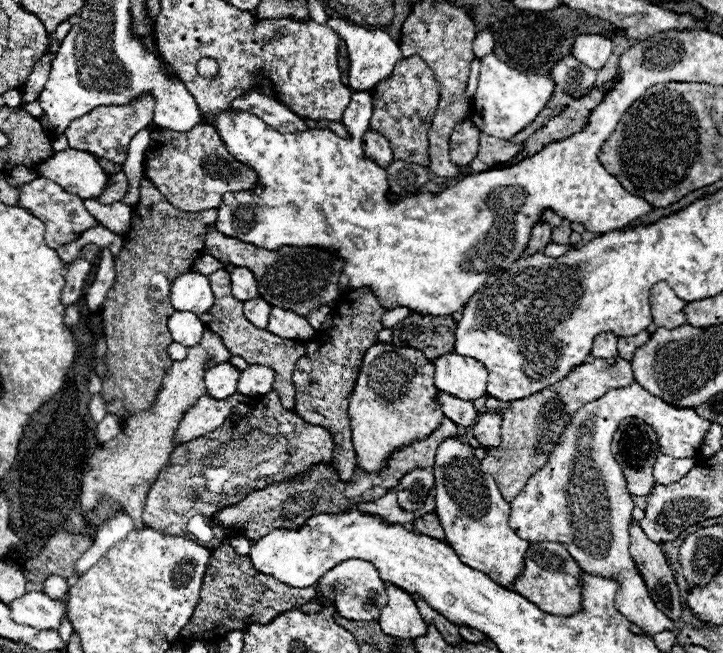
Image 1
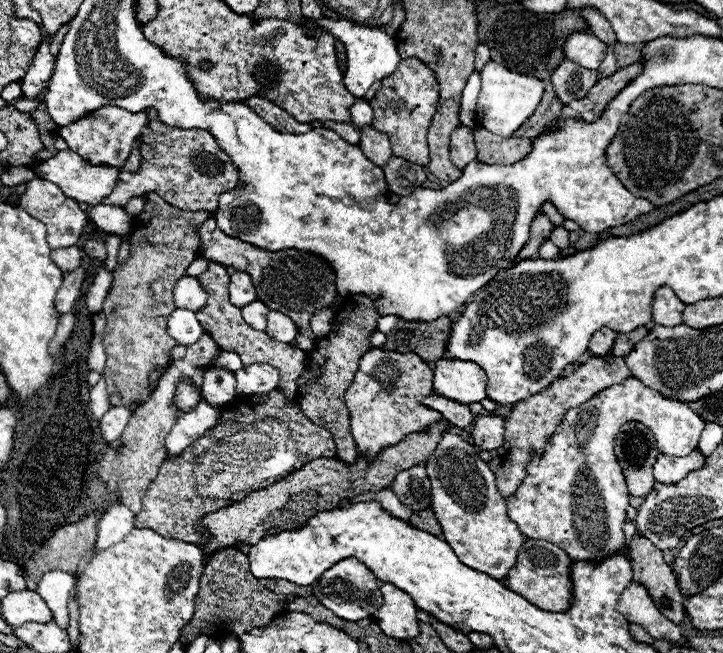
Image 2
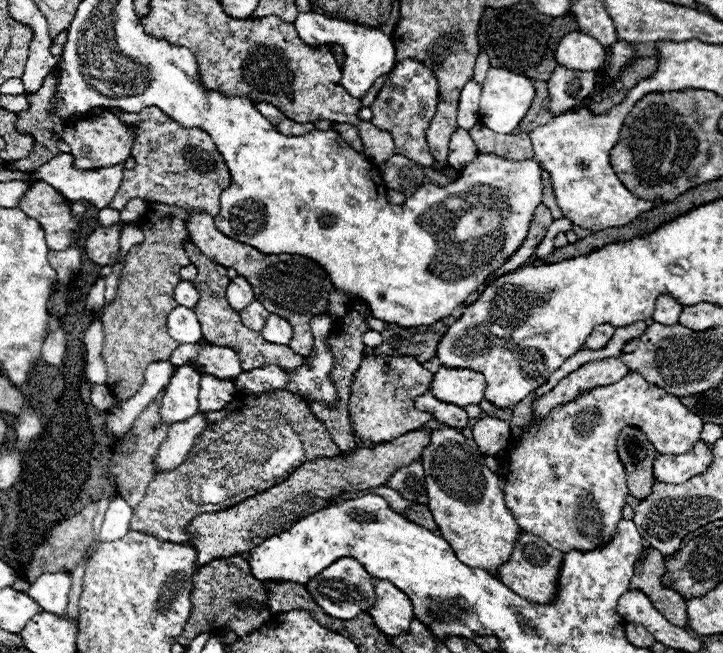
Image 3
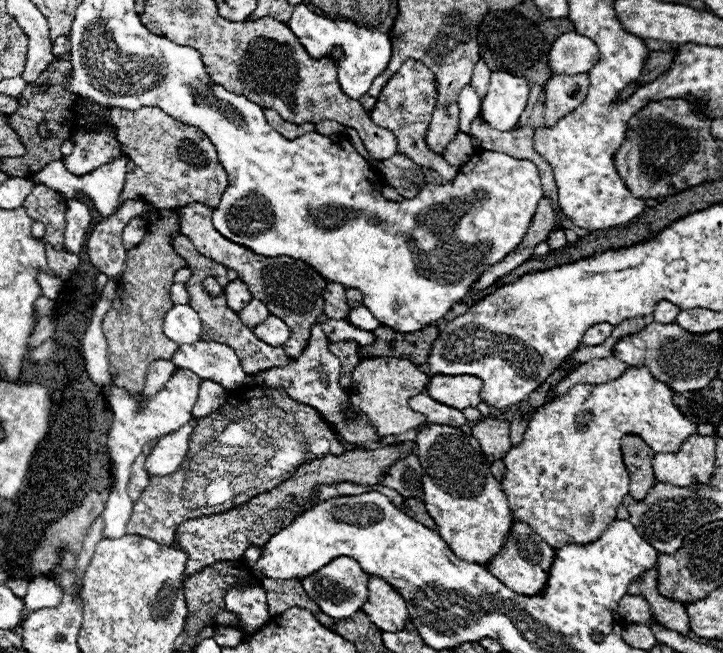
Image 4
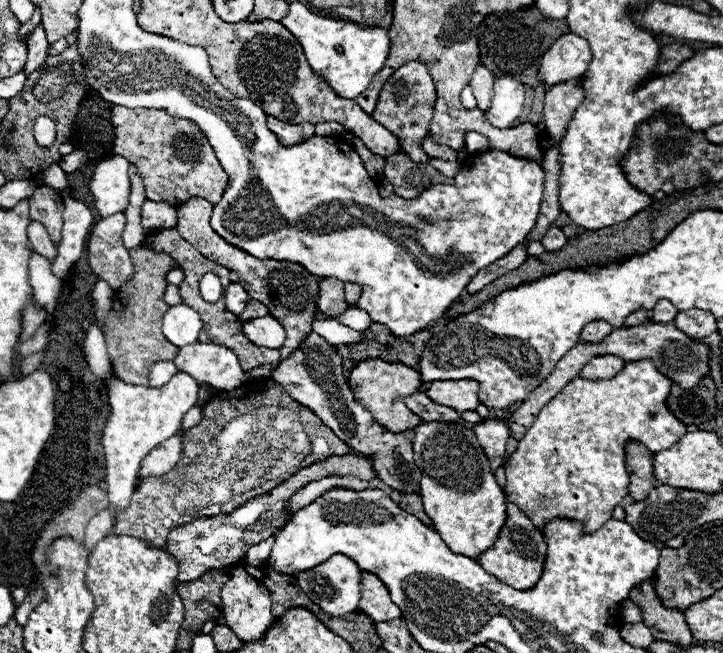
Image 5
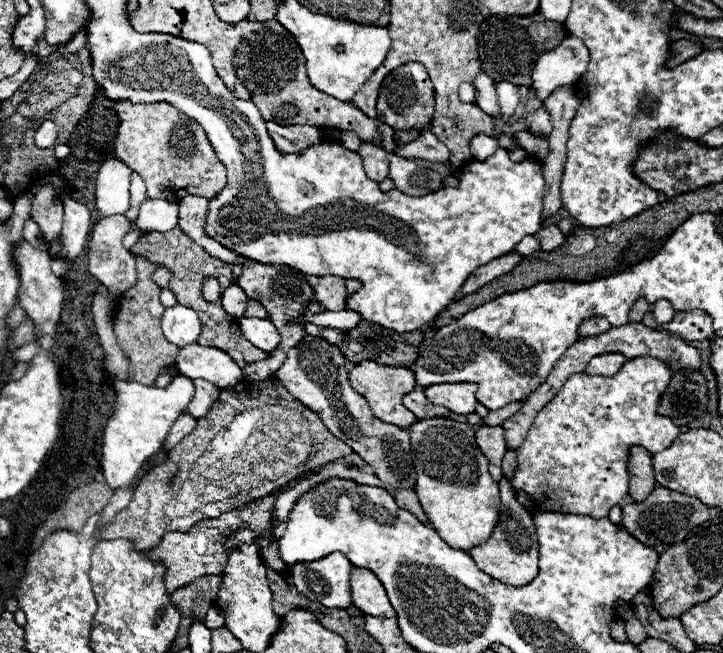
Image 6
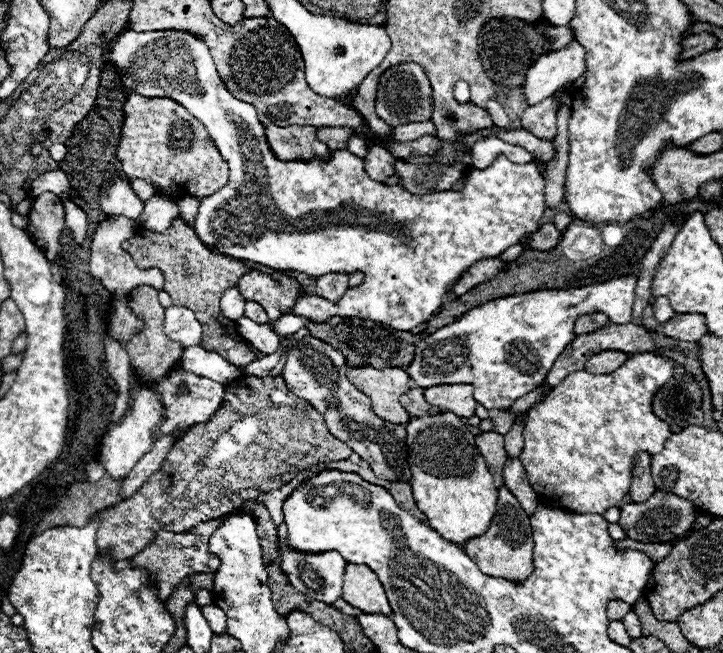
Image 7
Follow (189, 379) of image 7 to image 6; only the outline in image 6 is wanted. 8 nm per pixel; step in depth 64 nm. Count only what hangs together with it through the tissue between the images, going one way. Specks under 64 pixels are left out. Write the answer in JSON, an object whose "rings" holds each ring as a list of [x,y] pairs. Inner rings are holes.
{"rings":[[[194,380],[194,398],[186,406],[182,414],[190,414],[192,418],[200,420],[202,416],[208,414],[212,404],[220,398],[220,388],[210,384],[208,380]]]}

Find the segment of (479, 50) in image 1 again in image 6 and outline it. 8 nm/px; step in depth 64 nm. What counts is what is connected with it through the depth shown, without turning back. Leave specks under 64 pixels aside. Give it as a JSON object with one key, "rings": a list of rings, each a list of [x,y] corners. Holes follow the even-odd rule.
{"rings":[[[484,72],[478,74],[476,78],[476,106],[482,108],[486,114],[490,116],[498,116],[500,108],[498,108],[498,96],[496,96],[496,88],[492,84],[492,78]]]}

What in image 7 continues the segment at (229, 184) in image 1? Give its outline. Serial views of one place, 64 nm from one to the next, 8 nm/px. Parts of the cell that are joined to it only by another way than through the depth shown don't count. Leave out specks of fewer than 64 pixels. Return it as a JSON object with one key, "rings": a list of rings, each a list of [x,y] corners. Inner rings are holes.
{"rings":[[[130,94],[124,104],[126,120],[118,144],[118,160],[130,178],[150,180],[174,196],[210,196],[226,186],[228,164],[218,152],[206,126],[172,98],[144,98]]]}

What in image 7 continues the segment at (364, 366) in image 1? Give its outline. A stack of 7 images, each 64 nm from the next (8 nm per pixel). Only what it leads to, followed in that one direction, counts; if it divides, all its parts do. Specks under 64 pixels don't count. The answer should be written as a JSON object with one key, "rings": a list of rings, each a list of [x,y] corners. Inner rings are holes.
{"rings":[[[352,368],[348,372],[348,380],[358,386],[358,390],[366,392],[372,400],[372,408],[376,416],[394,424],[406,424],[410,414],[398,402],[398,398],[412,386],[410,376],[398,368]]]}

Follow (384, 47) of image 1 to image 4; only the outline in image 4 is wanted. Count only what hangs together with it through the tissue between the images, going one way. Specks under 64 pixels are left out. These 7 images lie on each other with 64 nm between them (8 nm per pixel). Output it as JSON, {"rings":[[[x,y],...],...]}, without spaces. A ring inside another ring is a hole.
{"rings":[[[304,4],[294,6],[292,18],[286,24],[294,32],[294,36],[302,42],[302,46],[306,48],[306,52],[308,52],[308,56],[312,60],[332,58],[334,46],[340,46],[344,50],[344,56],[334,60],[334,64],[336,64],[340,90],[350,98],[358,100],[364,92],[368,92],[372,80],[378,74],[382,74],[386,70],[388,62],[390,62],[390,56],[392,56],[390,36],[386,32],[380,32],[378,28],[358,26],[358,24],[354,24],[350,20],[332,20],[332,18],[310,12]]]}

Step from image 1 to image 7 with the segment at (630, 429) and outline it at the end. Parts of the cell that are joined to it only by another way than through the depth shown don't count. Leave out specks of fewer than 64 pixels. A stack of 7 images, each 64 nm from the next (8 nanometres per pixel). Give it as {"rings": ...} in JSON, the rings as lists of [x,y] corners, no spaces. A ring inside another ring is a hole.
{"rings":[[[640,452],[634,460],[634,472],[632,472],[632,484],[630,484],[630,496],[634,502],[646,502],[654,492],[654,480],[650,474],[650,454]]]}

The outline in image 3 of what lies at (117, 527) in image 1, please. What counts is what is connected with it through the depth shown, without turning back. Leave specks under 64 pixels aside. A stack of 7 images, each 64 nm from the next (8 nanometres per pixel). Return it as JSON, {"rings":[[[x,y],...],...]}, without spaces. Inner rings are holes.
{"rings":[[[116,494],[110,500],[110,506],[104,514],[104,522],[102,522],[98,540],[100,542],[114,542],[114,540],[124,538],[130,530],[130,518],[132,518],[132,508],[120,494]]]}

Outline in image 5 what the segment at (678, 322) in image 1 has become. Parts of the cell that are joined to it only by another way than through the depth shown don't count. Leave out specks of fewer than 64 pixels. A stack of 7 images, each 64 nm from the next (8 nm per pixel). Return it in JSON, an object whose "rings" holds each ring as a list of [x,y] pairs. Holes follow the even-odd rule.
{"rings":[[[660,300],[652,310],[652,320],[660,322],[660,324],[666,324],[666,322],[672,322],[676,318],[676,314],[678,314],[678,310],[674,308],[672,302]]]}

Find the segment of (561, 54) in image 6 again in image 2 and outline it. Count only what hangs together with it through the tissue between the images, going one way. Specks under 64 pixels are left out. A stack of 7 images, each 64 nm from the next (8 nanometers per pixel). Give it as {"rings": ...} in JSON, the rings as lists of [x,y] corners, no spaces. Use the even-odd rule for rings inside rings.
{"rings":[[[574,32],[564,44],[564,58],[582,64],[582,68],[598,70],[606,58],[606,44],[588,32]]]}

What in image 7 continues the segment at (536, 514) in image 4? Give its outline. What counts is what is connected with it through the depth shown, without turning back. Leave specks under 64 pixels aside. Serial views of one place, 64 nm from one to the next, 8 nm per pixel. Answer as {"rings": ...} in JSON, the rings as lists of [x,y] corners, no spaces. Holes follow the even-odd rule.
{"rings":[[[638,352],[612,374],[590,374],[586,370],[568,374],[558,388],[526,412],[494,408],[490,420],[494,432],[504,436],[516,418],[526,414],[520,462],[542,504],[582,514],[604,514],[628,494],[636,454],[662,452],[666,436],[672,434],[668,424],[658,420],[650,408],[654,392],[672,378],[672,368],[670,358]]]}

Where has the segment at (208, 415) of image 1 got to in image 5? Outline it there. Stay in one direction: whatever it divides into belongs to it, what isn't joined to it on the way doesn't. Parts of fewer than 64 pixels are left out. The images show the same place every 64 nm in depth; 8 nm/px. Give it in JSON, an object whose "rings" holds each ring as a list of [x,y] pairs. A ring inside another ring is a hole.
{"rings":[[[172,436],[170,440],[164,440],[146,460],[142,460],[140,476],[158,476],[174,468],[174,464],[180,460],[180,448],[182,448],[182,436]]]}

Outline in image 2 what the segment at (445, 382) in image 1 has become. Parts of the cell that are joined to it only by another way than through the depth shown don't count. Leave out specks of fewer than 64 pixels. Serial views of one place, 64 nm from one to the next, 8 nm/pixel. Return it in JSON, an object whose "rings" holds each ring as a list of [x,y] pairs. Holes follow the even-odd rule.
{"rings":[[[438,360],[434,368],[434,392],[460,404],[486,398],[486,374],[482,368],[462,360]]]}

